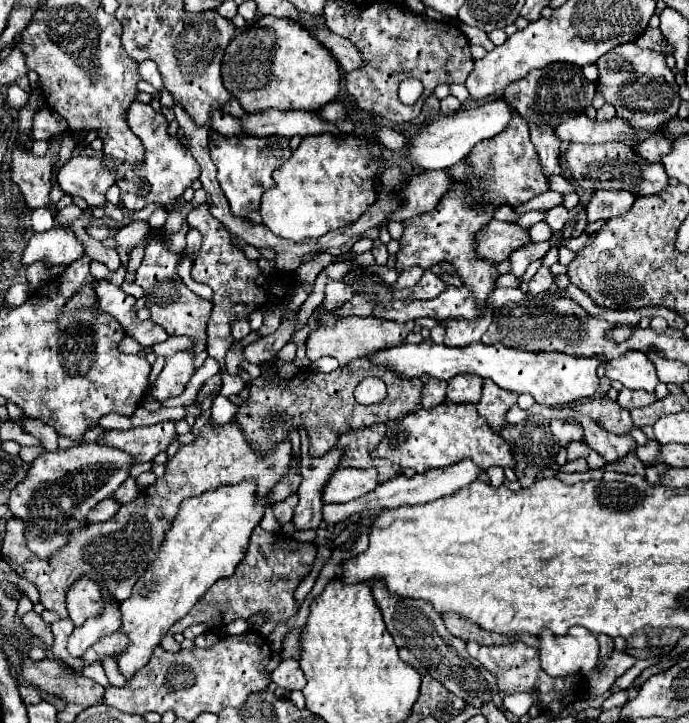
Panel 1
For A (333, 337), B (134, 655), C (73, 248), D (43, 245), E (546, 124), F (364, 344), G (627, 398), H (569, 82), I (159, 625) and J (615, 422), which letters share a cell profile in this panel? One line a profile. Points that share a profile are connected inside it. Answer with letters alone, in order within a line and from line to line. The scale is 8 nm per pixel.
A F
B I
C D
E H
G
J

